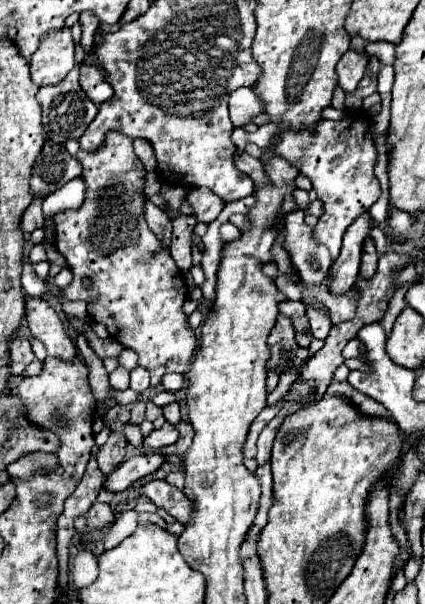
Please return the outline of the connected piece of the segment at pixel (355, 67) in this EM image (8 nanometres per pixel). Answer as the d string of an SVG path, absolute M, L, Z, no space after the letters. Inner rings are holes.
M348 51L336 65L338 73L338 85L346 91L346 95L352 95L356 85L360 83L360 77L366 69L366 55L360 55L356 51Z

